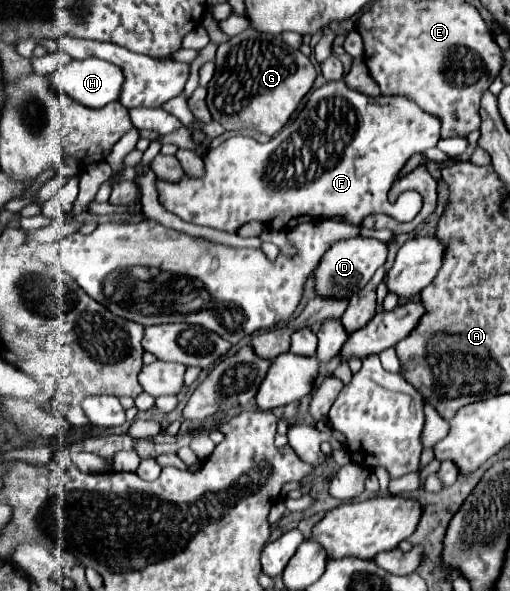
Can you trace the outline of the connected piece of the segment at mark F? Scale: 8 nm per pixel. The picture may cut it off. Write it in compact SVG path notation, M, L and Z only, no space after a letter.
M326 82L324 86L316 88L304 108L300 110L300 114L296 116L294 122L286 124L278 136L274 134L274 138L266 144L260 144L248 136L232 136L228 138L226 142L222 142L218 148L214 150L208 150L208 154L204 156L204 176L198 176L198 178L190 178L188 174L182 176L180 182L168 182L168 180L162 180L156 176L156 190L158 190L158 196L160 196L160 204L180 216L182 220L186 222L192 222L192 224L200 224L200 226L210 226L210 228L216 228L216 230L224 230L224 232L238 232L240 226L244 226L246 222L252 222L252 220L258 220L262 224L266 224L268 228L272 230L292 230L298 222L314 222L314 220L326 220L326 218L342 218L346 224L362 224L362 220L370 214L387 214L400 222L406 222L412 220L422 207L422 197L416 191L406 191L401 194L394 202L388 202L388 190L392 186L392 182L396 180L396 176L400 174L400 170L406 166L406 162L414 156L414 154L422 154L426 152L428 148L436 146L440 138L440 122L436 116L420 110L414 102L410 102L408 98L402 98L402 96L380 96L380 98L368 98L352 88L348 88L344 82Z

